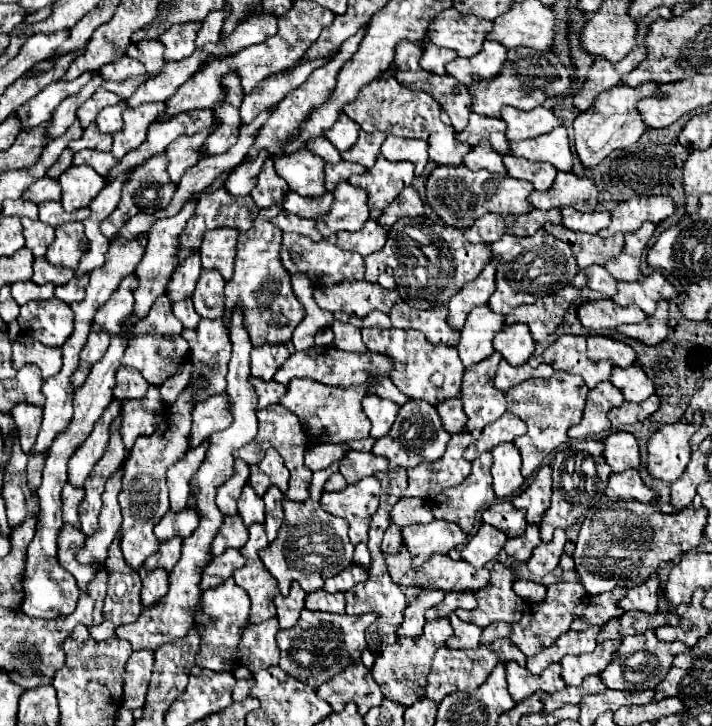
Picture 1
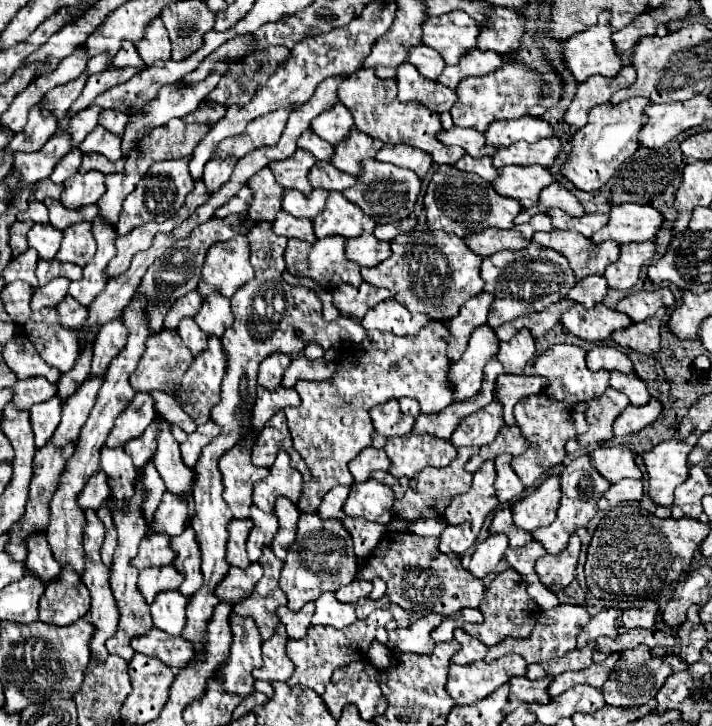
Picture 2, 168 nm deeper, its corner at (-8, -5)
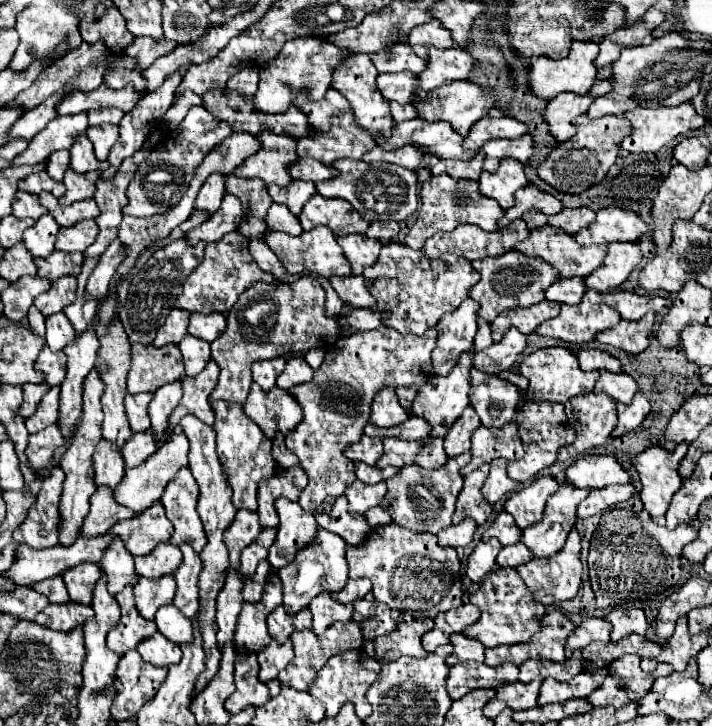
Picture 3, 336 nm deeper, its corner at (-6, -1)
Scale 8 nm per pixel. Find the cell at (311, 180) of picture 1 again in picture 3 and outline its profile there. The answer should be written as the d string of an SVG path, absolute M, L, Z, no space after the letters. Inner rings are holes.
M265 131L257 135L261 141L261 151L245 159L245 163L235 171L241 177L259 177L267 185L277 183L279 187L287 187L293 183L293 177L289 173L291 163L297 161L295 139L289 139L289 135L275 135L273 131Z

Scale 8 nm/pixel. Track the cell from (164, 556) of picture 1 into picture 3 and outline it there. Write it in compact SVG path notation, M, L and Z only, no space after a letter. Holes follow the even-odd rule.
M165 575L161 579L145 579L139 577L139 583L133 587L137 611L145 619L153 619L157 607L171 603L175 595L175 579L173 575Z

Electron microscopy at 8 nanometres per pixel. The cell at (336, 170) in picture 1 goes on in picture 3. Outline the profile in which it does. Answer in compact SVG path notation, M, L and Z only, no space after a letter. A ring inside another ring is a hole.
M297 159L297 163L293 163L289 171L293 173L293 179L303 179L303 181L313 181L313 183L327 181L339 175L335 167L327 167L315 159Z

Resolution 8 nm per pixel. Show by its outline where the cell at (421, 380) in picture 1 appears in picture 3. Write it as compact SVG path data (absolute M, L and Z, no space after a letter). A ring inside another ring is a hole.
M379 327L375 331L359 331L351 337L341 337L333 347L327 349L325 361L321 367L315 371L313 381L301 383L297 387L291 387L289 393L299 399L303 407L303 421L295 431L289 431L285 437L287 449L293 451L299 457L299 465L309 477L309 483L305 491L299 497L299 505L305 511L317 511L327 495L339 497L345 493L345 489L355 481L353 473L353 463L343 455L343 449L351 443L357 443L363 437L363 429L369 421L369 407L373 397L383 389L383 387L411 387L415 385L421 389L431 377L433 377L433 363L431 363L431 351L437 345L437 327L429 327L423 337L413 335L413 333L399 333L389 327Z

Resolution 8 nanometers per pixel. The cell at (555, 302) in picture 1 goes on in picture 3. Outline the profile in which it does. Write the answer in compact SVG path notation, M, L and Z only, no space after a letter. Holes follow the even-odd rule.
M541 301L529 309L509 309L497 315L497 319L491 323L491 335L493 341L501 341L505 331L511 327L517 327L521 333L529 335L533 333L545 319L555 317L561 309L561 303L555 301Z

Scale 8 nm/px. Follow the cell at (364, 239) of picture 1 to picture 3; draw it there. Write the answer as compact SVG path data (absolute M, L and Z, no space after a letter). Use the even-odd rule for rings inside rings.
M343 235L343 237L337 237L337 241L339 241L347 261L351 263L353 275L361 275L363 267L373 265L377 261L381 241L369 239L367 235Z

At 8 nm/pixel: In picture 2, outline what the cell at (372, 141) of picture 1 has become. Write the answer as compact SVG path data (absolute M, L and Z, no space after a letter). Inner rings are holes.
M355 127L351 129L351 135L335 145L335 155L331 157L331 165L335 165L339 171L359 175L361 173L361 161L375 157L383 149L383 143L379 139L371 139L369 135L363 135Z

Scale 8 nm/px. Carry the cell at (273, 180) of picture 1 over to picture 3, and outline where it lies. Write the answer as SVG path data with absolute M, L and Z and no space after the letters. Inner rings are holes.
M229 175L225 179L225 191L237 195L243 203L245 215L265 219L273 199L267 193L267 185L261 179L243 179L237 175Z

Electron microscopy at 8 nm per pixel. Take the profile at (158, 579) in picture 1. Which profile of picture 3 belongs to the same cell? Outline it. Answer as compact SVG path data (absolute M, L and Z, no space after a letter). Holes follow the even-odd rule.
M173 603L159 607L155 615L155 623L157 623L157 629L173 643L185 643L193 639L191 621L185 615L181 615L181 611Z

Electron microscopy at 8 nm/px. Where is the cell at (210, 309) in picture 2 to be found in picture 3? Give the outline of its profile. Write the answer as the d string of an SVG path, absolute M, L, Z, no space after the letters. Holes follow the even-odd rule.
M191 313L191 321L189 321L189 333L199 337L199 339L207 339L207 343L213 343L227 327L225 315L223 313Z

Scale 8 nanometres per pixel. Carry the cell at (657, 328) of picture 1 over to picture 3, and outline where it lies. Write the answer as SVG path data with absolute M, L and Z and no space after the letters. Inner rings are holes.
M621 321L619 325L597 333L599 343L613 345L627 353L641 353L649 345L649 335L645 329L637 327L637 321Z

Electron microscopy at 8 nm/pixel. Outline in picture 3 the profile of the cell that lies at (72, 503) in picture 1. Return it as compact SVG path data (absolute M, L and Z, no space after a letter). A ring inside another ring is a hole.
M101 439L101 443L95 447L93 469L95 469L95 487L113 489L123 477L125 463L123 463L123 457L117 455L117 451L113 451L113 447L105 443L105 439Z

